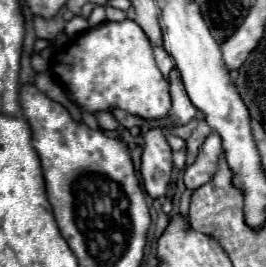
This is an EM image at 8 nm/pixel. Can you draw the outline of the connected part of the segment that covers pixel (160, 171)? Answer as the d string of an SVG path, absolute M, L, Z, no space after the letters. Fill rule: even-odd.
M162 126L148 128L142 134L142 140L142 184L152 198L160 198L166 194L172 176L172 150Z

